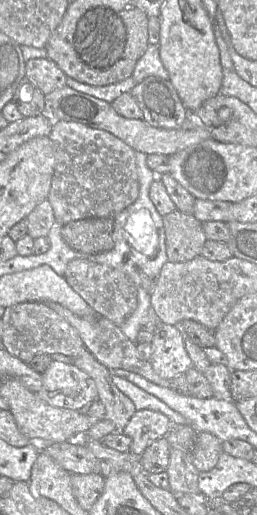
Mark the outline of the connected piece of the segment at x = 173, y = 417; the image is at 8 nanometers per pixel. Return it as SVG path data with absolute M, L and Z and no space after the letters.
M112 374L114 384L128 396L135 405L136 410L150 409L165 414L172 422L172 425L187 424L188 419L177 411L171 409L166 403L154 395L144 391L130 381Z

